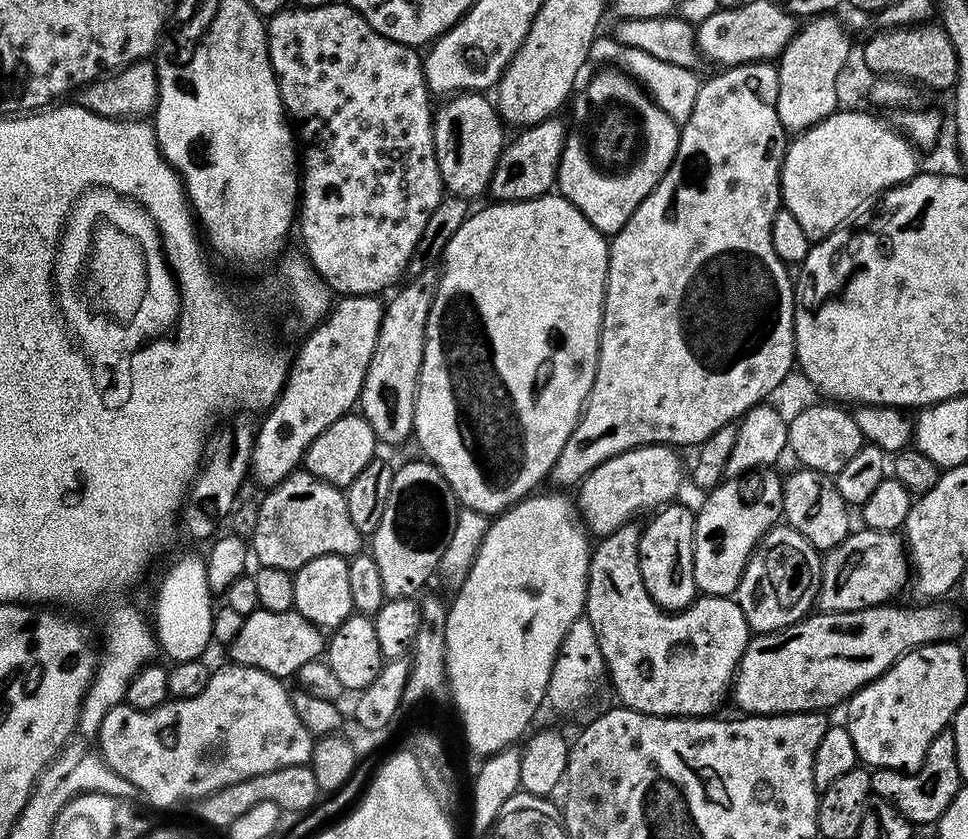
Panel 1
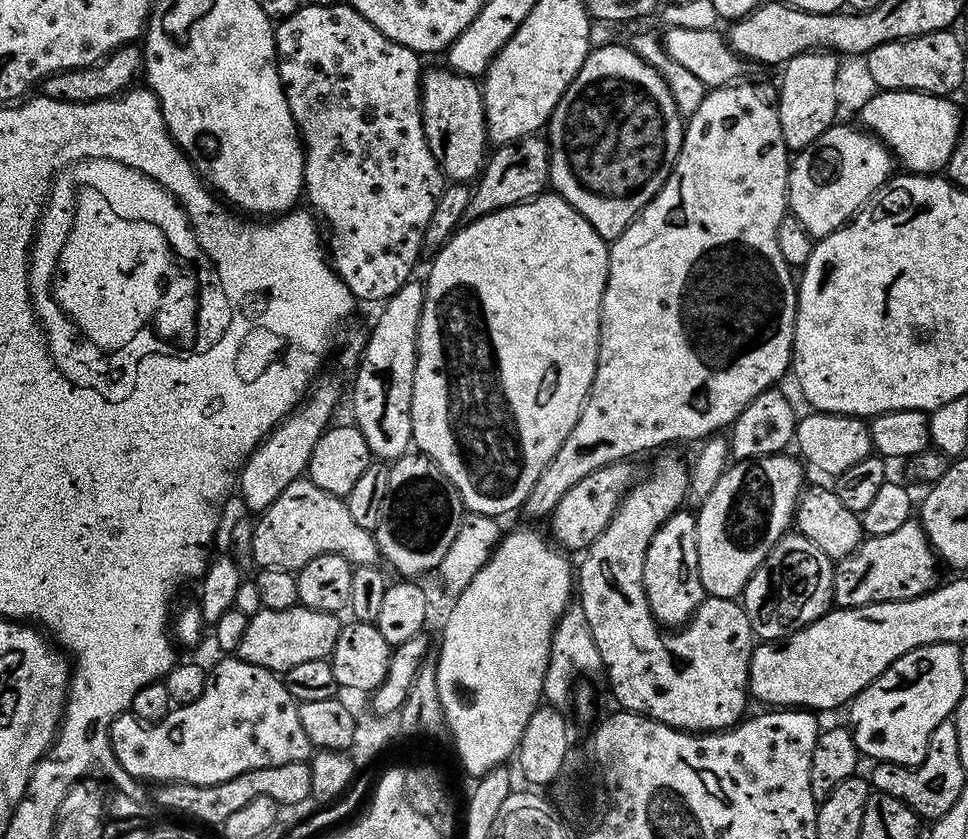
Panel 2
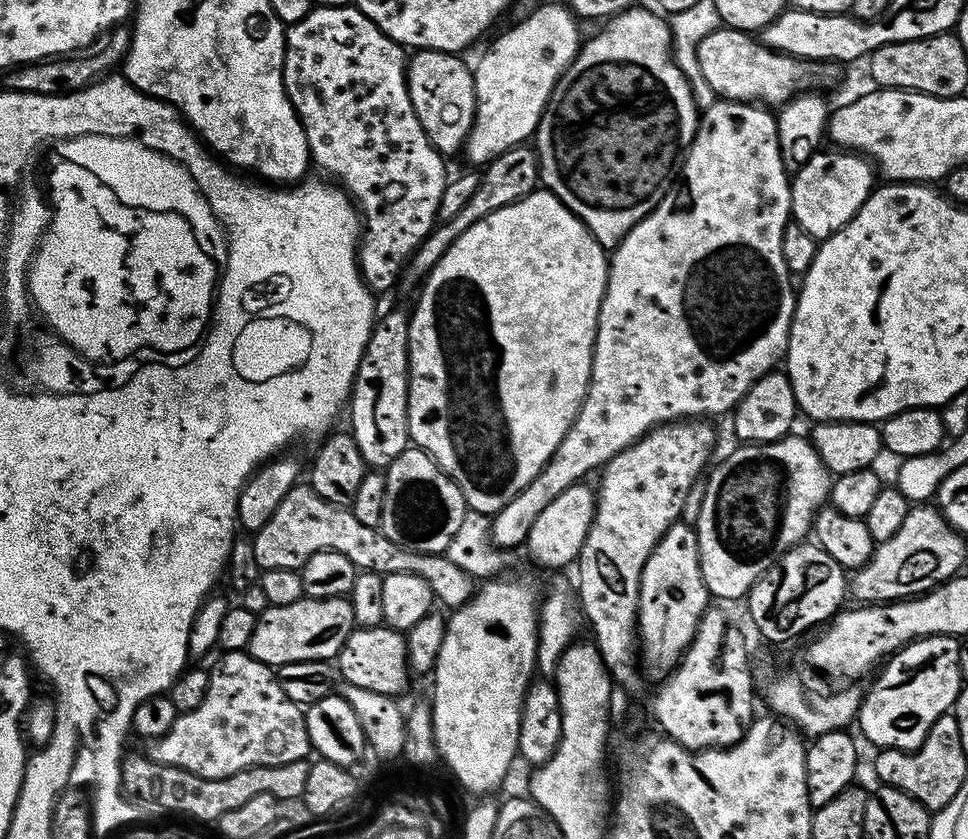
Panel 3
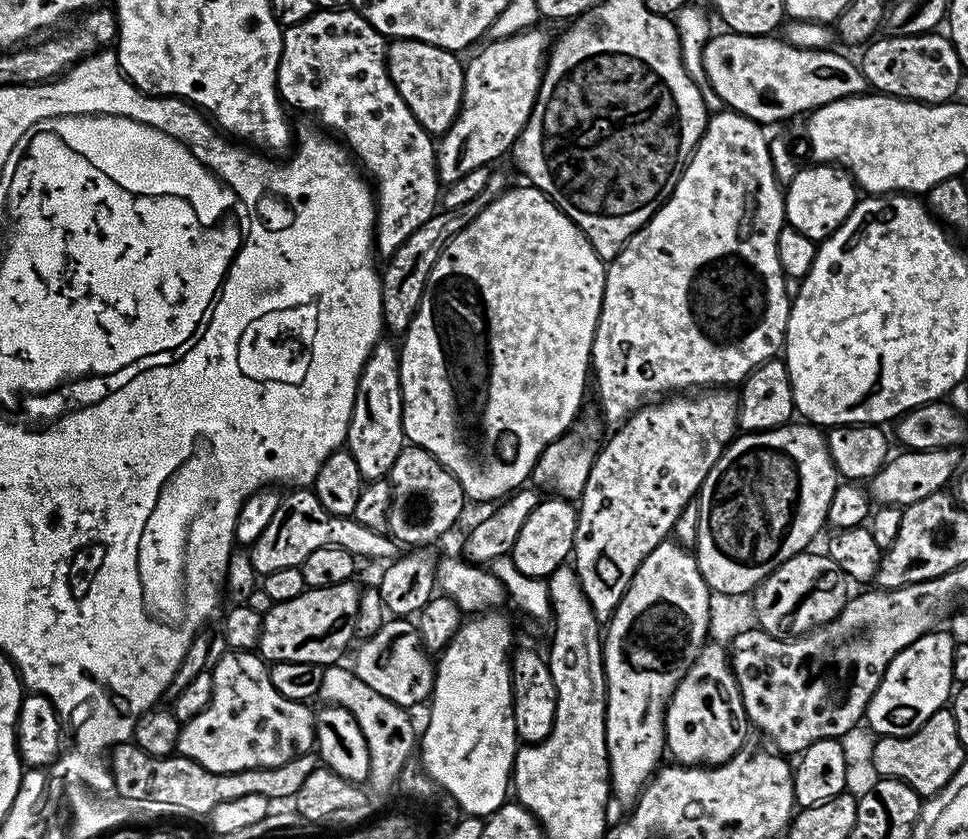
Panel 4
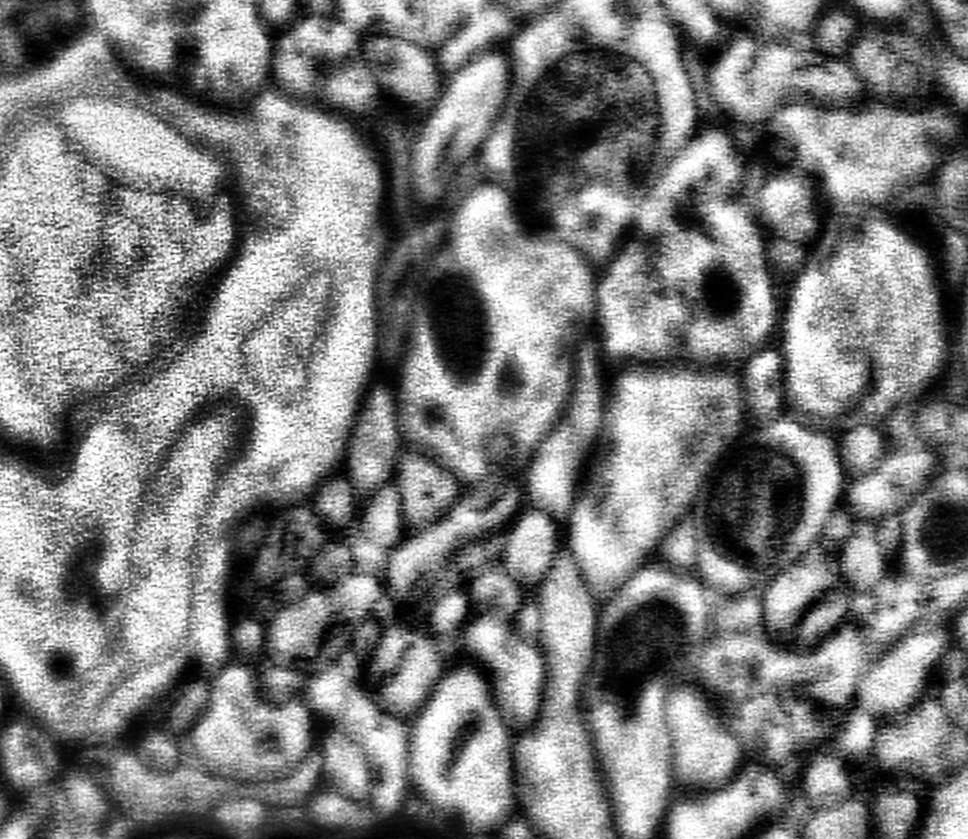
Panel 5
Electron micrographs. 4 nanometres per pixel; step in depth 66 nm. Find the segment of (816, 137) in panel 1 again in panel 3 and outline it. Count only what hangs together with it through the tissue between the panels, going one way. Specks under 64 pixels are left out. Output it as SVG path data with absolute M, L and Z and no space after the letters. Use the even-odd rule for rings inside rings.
M817 150L806 163L799 165L797 172L800 173L797 176L795 173L790 180L794 197L792 216L795 223L807 225L809 234L820 242L851 222L854 214L866 203L868 195L874 190L874 168L863 155L851 150L824 151ZM832 184L836 187L836 197L832 197Z

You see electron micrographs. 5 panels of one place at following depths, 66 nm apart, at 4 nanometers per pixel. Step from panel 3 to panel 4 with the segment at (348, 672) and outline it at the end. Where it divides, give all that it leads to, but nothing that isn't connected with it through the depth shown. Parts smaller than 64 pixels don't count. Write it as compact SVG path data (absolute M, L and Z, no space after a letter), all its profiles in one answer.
M388 618L388 621L357 650L354 670L358 674L358 678L362 678L362 682L366 682L366 686L370 686L375 692L382 694L382 698L390 698L390 702L409 710L415 709L415 704L420 704L423 700L425 703L431 697L433 688L436 687L433 657L425 647L424 640L420 636L420 629L408 618Z

